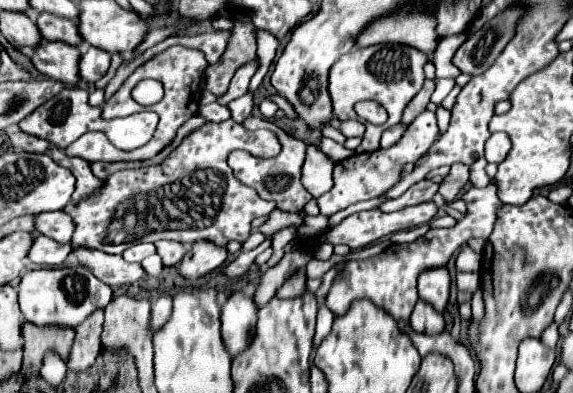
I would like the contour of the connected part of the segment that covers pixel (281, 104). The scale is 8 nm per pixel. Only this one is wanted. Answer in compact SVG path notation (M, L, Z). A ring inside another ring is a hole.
M275 94L270 96L268 99L275 102L278 105L279 109L282 109L285 112L286 116L289 117L290 119L293 119L293 120L299 119L297 118L297 114L293 110L293 107L291 106L291 104L289 104L289 102L287 102L287 100L282 96Z

